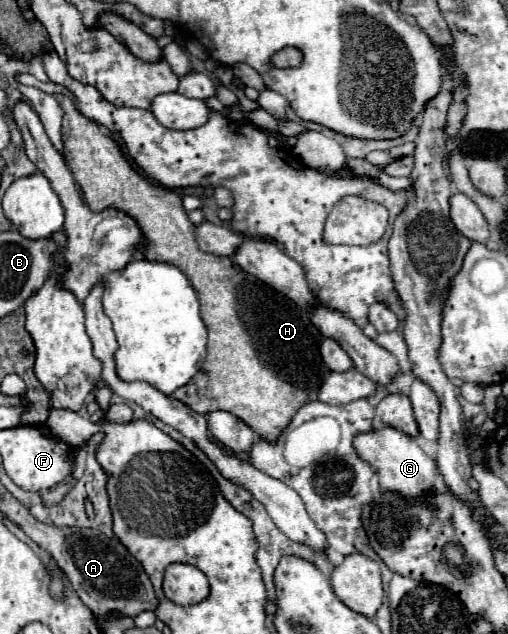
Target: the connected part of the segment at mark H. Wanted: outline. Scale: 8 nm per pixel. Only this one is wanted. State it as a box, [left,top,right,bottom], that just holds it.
[56,93,326,443]

